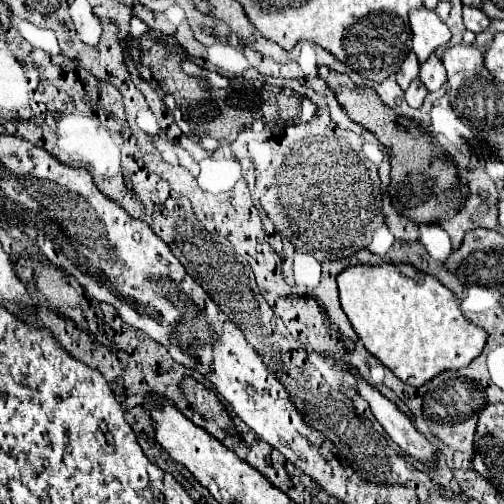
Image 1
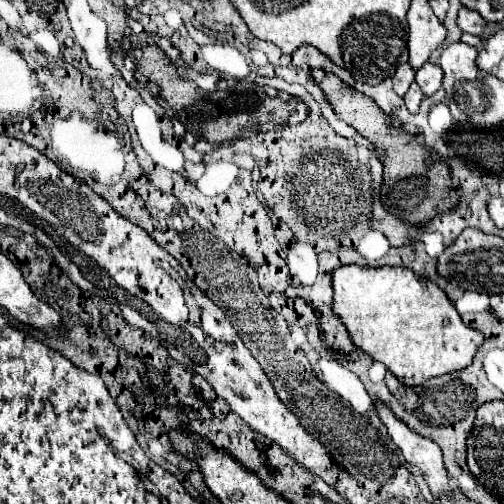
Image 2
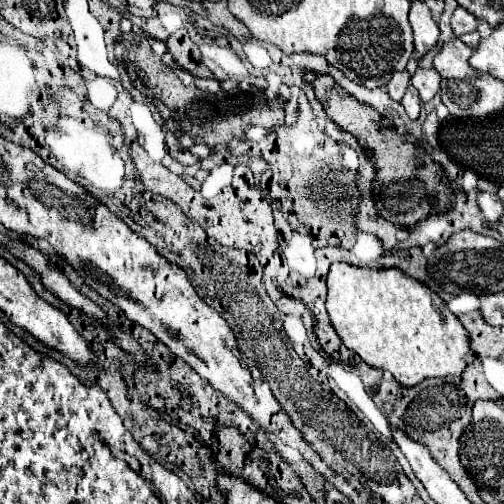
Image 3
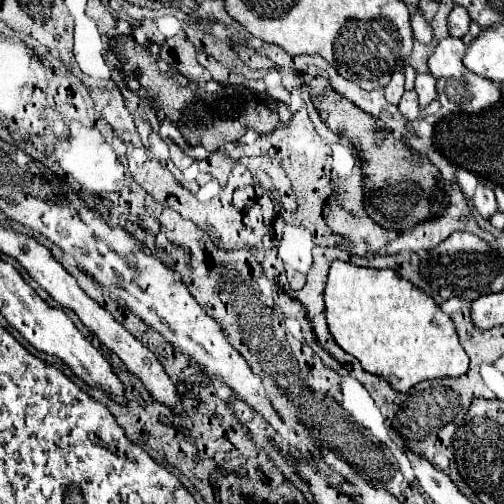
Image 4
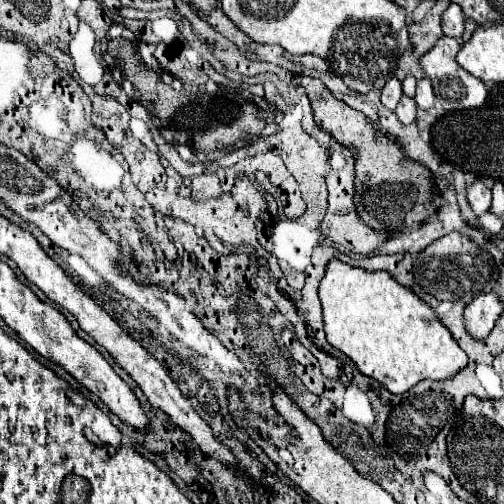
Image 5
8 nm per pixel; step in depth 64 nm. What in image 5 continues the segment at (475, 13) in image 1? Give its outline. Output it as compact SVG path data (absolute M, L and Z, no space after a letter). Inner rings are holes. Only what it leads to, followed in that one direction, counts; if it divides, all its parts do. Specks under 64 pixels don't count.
M450 4L444 12L442 12L442 32L446 36L452 36L452 38L462 38L462 32L464 32L464 12L460 10L458 4Z

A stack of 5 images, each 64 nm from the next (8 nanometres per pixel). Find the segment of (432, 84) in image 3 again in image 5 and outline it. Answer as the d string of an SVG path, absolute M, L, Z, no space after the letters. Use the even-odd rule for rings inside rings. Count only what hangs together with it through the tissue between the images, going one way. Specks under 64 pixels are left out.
M420 80L416 86L416 104L418 108L430 110L434 104L434 92L432 92L432 84L428 84L428 80Z

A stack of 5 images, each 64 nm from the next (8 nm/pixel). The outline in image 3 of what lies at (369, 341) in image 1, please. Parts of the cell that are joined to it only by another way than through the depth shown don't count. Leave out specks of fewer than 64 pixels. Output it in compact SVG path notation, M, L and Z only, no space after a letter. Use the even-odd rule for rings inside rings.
M334 262L328 274L326 308L342 344L356 352L368 366L390 372L404 388L416 386L432 376L460 376L466 370L468 334L458 318L448 312L438 294L398 268L360 268L346 262Z

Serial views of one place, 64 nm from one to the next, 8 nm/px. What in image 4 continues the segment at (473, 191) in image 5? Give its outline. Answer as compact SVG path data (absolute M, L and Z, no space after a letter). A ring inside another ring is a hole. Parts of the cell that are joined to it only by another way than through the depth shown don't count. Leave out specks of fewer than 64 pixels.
M480 184L480 186L476 188L474 196L472 196L472 204L474 204L474 208L480 212L482 218L492 216L492 214L496 212L496 198L494 198L492 188Z

